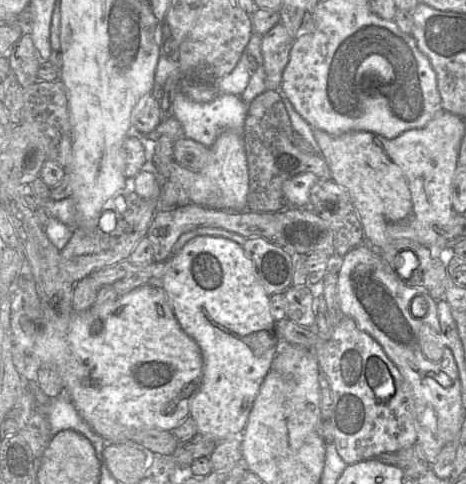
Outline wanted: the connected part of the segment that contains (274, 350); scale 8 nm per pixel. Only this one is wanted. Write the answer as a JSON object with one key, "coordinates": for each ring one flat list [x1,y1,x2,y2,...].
{"coordinates":[[195,237,166,262,165,271,159,274,160,285,181,328,198,344,203,359,201,386,191,402,190,416,198,427,198,433,218,440,238,438,244,432,261,384,278,353,279,338,277,322,271,313,271,296,267,294,252,260,242,246,231,239]]}

